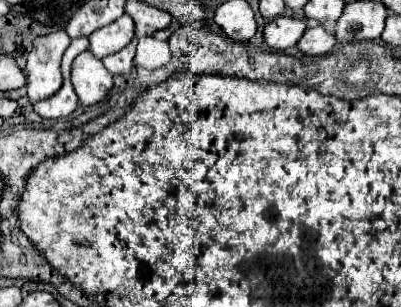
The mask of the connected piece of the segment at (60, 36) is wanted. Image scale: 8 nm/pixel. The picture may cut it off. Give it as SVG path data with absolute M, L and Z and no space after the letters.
M57 30L33 40L33 48L27 56L27 84L29 100L37 102L53 96L61 88L61 56L67 50L71 38L65 30Z

